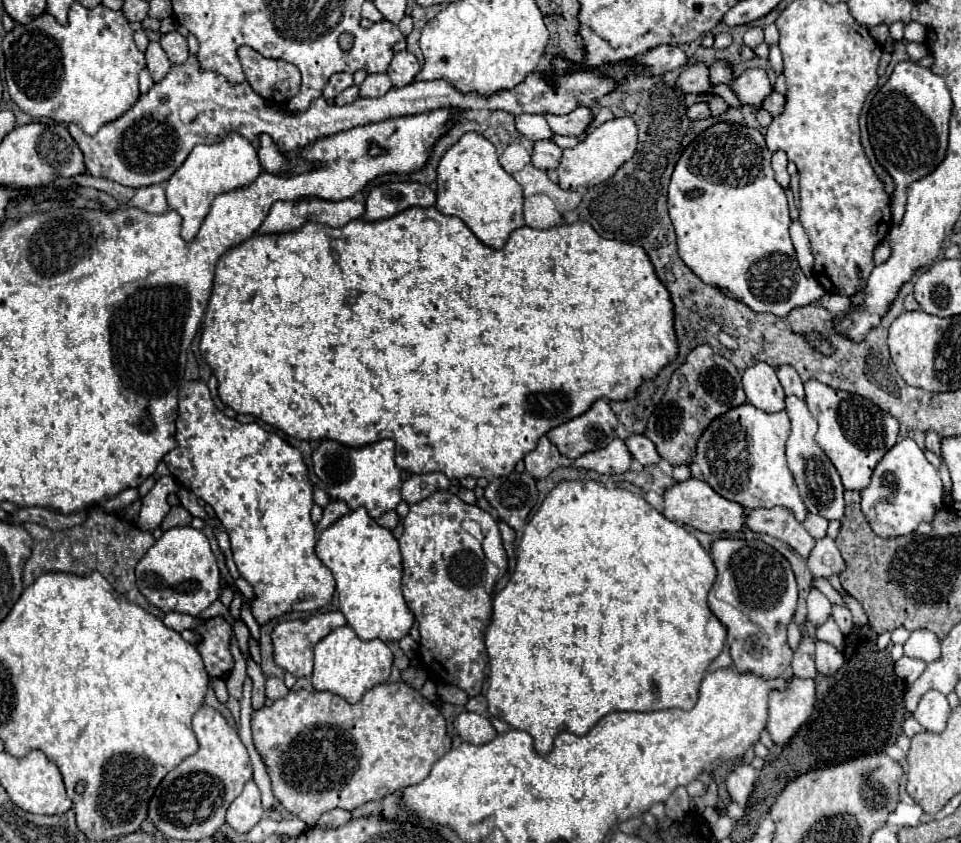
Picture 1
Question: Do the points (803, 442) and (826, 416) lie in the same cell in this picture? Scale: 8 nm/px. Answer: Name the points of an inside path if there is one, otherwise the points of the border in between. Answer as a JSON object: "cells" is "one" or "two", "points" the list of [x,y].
{"cells":"two","points":[[805,400],[811,415],[813,415],[818,423],[815,441],[839,472],[842,484],[846,490]]}

